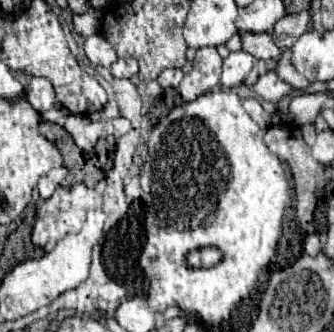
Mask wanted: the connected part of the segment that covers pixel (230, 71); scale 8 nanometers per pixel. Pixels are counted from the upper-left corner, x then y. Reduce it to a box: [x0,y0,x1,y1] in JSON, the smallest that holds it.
[221,50,255,88]

